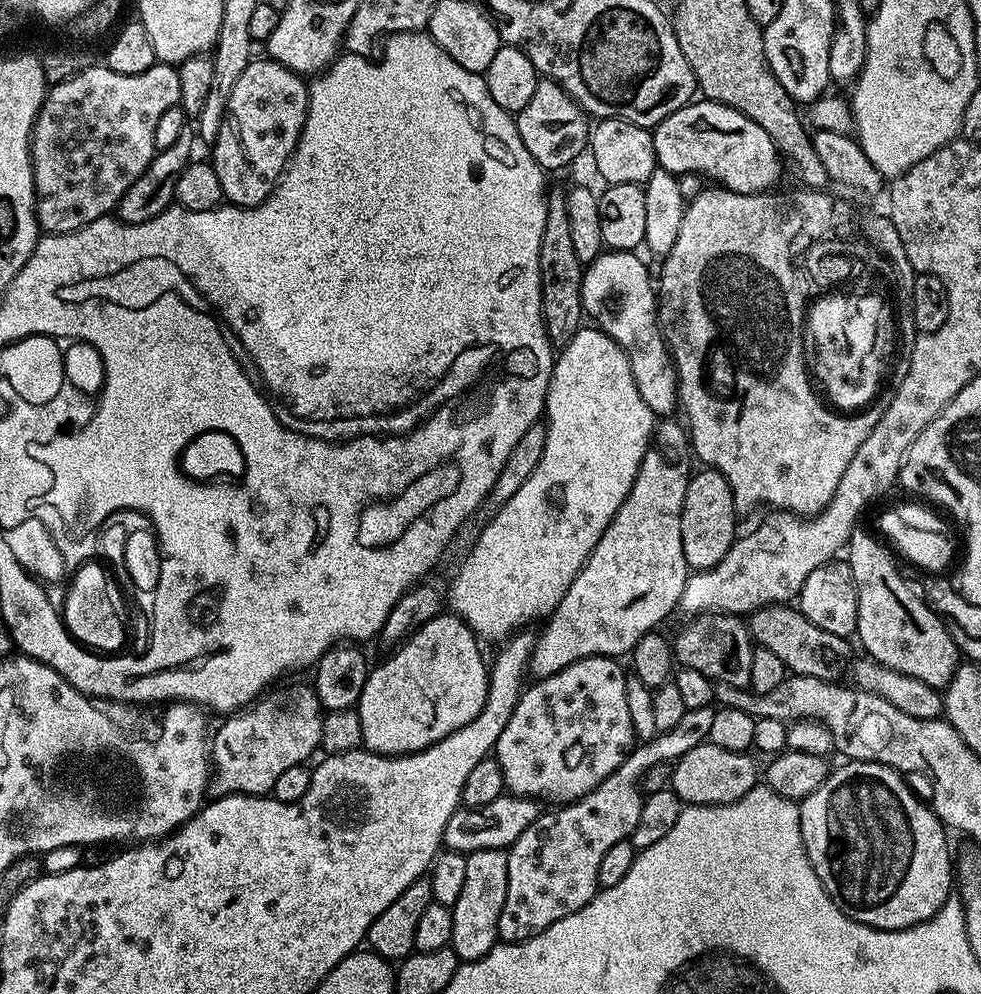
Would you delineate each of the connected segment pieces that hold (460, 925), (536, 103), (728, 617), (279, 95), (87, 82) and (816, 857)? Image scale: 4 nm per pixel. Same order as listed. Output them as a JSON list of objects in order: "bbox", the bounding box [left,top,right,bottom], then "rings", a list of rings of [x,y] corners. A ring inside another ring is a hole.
[{"bbox":[450,849,508,961],"rings":[[[505,849],[478,850],[466,855],[466,879],[462,885],[462,894],[458,894],[458,902],[450,907],[454,918],[451,947],[456,951],[457,961],[483,960],[495,949],[500,931],[498,918],[502,918],[502,906],[506,906],[506,882],[508,881],[508,853]]]},{"bbox":[514,79,589,174],"rings":[[[537,79],[530,102],[526,102],[526,106],[522,106],[522,110],[515,113],[514,119],[518,138],[522,138],[522,146],[530,150],[530,158],[534,158],[534,162],[545,173],[551,174],[574,163],[583,152],[585,155],[589,147],[589,117],[580,103],[552,80]]]},{"bbox":[674,612,754,688],"rings":[[[705,612],[702,616],[691,617],[687,623],[676,640],[674,636],[675,663],[735,688],[748,688],[754,641],[747,623],[735,612]]]},{"bbox":[210,58,307,208],"rings":[[[254,58],[250,61],[230,94],[218,138],[210,148],[210,163],[214,174],[218,174],[218,183],[227,203],[237,204],[239,208],[253,208],[275,190],[296,151],[307,113],[305,77],[276,60]]]},{"bbox":[32,63,180,234],"rings":[[[157,63],[150,66],[150,70],[142,70],[142,74],[118,74],[111,72],[107,66],[93,66],[76,76],[70,76],[60,84],[51,85],[47,89],[44,104],[40,107],[38,118],[32,127],[32,173],[34,174],[34,186],[36,187],[36,223],[48,234],[61,232],[73,232],[98,218],[109,215],[120,203],[122,194],[134,186],[136,179],[150,166],[153,156],[156,155],[156,143],[154,142],[154,126],[158,126],[158,118],[166,114],[166,110],[177,107],[180,103],[180,91],[178,90],[178,71],[171,64]]]},{"bbox":[799,761,954,930],"rings":[[[874,761],[844,762],[840,769],[829,771],[828,777],[810,794],[805,800],[799,801],[800,806],[800,829],[802,830],[802,842],[806,854],[810,858],[810,866],[814,874],[822,882],[822,886],[830,894],[830,898],[841,910],[850,918],[862,922],[871,928],[886,928],[889,930],[899,930],[901,928],[913,928],[916,924],[921,924],[930,920],[934,914],[944,905],[954,892],[954,856],[948,853],[948,836],[944,824],[935,815],[931,807],[925,801],[920,801],[914,793],[908,789],[908,784],[903,775],[886,765],[876,764]]]}]

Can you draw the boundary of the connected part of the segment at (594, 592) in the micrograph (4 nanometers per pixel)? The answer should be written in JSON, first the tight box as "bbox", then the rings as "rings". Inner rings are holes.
{"bbox":[528,418,694,680],"rings":[[[664,418],[657,423],[630,494],[622,502],[618,514],[614,514],[610,526],[606,526],[602,538],[598,538],[598,546],[594,546],[588,555],[588,561],[566,590],[562,602],[558,602],[558,606],[543,621],[544,629],[536,636],[536,645],[528,663],[529,673],[536,680],[550,678],[550,674],[558,674],[558,670],[566,670],[566,666],[582,658],[623,657],[623,652],[624,655],[631,653],[638,638],[659,629],[660,623],[672,611],[677,611],[682,590],[690,575],[686,554],[682,554],[682,502],[686,498],[686,486],[693,467],[691,464],[694,464],[690,437],[685,425],[677,420]]]}

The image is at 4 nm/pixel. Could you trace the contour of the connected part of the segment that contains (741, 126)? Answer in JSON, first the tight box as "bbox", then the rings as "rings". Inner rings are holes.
{"bbox":[651,98,782,194],"rings":[[[707,98],[697,99],[695,102],[689,102],[686,106],[674,110],[674,114],[670,114],[670,118],[662,118],[662,122],[651,129],[651,133],[657,165],[668,172],[695,174],[738,194],[767,192],[779,185],[776,183],[780,180],[782,157],[774,146],[770,134],[766,134],[766,130],[762,130],[762,126],[758,126],[758,122],[750,122],[750,118],[746,118],[746,114],[742,114],[730,106]]]}

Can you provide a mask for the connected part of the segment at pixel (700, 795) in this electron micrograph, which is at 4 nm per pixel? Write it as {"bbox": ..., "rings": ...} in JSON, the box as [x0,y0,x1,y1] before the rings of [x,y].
{"bbox":[670,742,759,805],"rings":[[[705,742],[675,761],[670,787],[681,803],[697,805],[732,804],[757,785],[759,771],[749,753],[725,750]]]}

